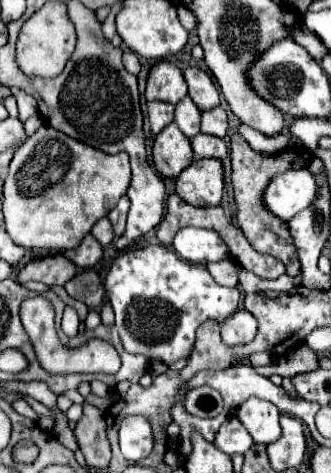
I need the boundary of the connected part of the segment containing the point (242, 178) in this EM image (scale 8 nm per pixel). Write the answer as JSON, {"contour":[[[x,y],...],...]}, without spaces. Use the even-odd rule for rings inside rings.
{"contour":[[[235,133],[231,137],[229,149],[231,149],[231,169],[233,169],[231,179],[233,179],[235,203],[237,203],[237,221],[239,221],[239,227],[243,231],[245,239],[251,243],[251,247],[255,251],[259,251],[263,255],[275,255],[275,259],[283,261],[283,265],[287,267],[287,275],[291,275],[291,277],[299,275],[300,263],[295,255],[295,246],[291,235],[289,235],[287,223],[283,223],[281,219],[275,219],[269,211],[263,209],[261,193],[273,175],[283,173],[285,169],[305,167],[311,159],[311,151],[301,145],[295,149],[285,149],[277,155],[261,155],[261,153],[255,153],[239,133]]]}

